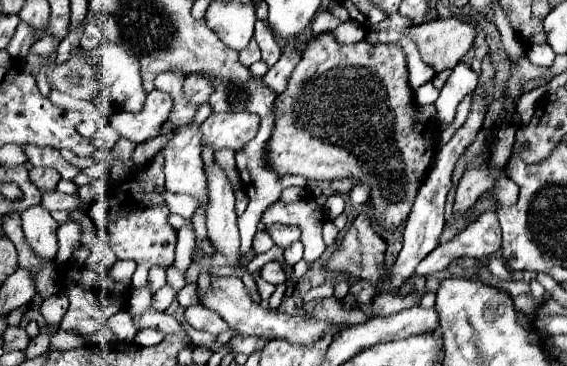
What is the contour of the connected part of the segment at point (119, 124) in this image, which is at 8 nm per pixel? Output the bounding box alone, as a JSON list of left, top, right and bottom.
[111,90,173,144]

